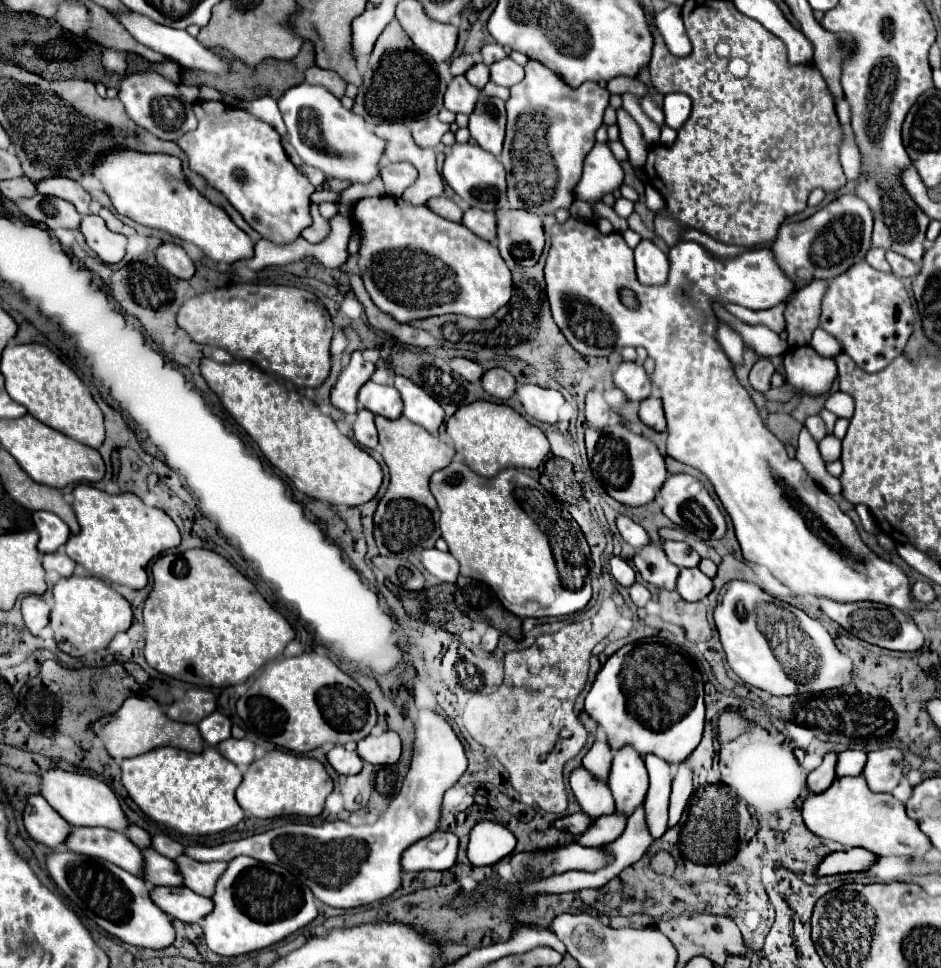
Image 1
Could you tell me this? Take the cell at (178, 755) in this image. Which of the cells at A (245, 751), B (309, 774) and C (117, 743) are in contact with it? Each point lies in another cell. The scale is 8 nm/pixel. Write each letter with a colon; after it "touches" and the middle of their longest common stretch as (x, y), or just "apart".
A: touches (227, 759)
B: touches (235, 797)
C: touches (167, 745)

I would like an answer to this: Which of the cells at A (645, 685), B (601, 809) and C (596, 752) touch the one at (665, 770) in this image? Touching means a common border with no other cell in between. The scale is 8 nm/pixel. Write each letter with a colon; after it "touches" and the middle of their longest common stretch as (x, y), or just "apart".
A: touches (659, 758)
B: apart
C: apart

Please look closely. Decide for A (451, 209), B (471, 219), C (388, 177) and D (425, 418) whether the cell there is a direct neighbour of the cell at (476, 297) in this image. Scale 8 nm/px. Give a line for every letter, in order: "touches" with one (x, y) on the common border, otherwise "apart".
A: touches (439, 215)
B: touches (476, 234)
C: touches (393, 196)
D: apart

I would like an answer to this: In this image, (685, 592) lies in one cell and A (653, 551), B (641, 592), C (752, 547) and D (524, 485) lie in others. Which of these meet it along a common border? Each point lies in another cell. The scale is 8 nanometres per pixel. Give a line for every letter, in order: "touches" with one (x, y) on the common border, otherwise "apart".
A: touches (677, 579)
B: apart
C: apart
D: apart

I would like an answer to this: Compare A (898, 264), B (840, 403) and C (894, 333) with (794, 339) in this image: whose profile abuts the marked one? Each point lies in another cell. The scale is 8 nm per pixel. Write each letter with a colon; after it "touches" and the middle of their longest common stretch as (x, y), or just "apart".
A: apart
B: apart
C: touches (821, 301)

